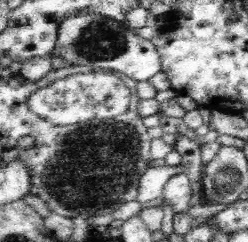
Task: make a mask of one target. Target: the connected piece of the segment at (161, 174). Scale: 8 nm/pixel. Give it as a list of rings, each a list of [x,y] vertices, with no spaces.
[[[149,166],[140,175],[138,194],[136,200],[142,205],[152,199],[162,198],[164,185],[175,175],[183,173],[185,167],[177,166]]]

